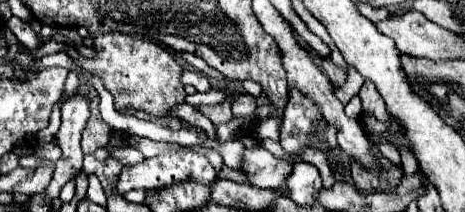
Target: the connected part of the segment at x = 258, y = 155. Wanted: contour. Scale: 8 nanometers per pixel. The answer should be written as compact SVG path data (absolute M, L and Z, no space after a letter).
M245 149L241 167L237 169L247 175L247 183L257 189L277 189L291 173L291 163L275 159L267 149Z

